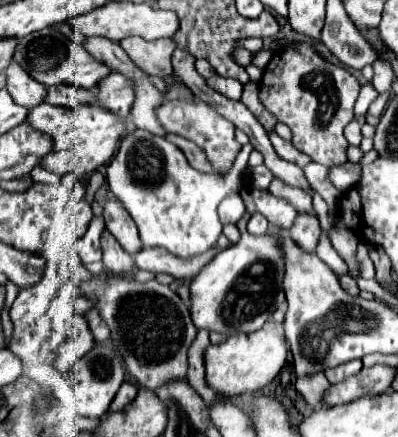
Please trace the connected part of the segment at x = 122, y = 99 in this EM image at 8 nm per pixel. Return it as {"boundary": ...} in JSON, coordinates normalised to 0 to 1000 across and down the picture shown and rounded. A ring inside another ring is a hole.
{"boundary":[[[296,165],[261,174],[261,183],[246,188],[246,233],[271,243],[281,261],[302,261],[302,270],[317,270],[337,233],[332,188]]]}

